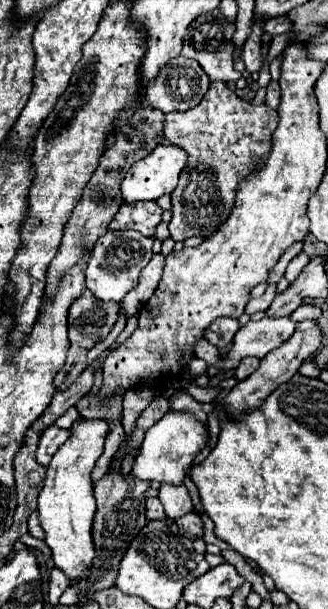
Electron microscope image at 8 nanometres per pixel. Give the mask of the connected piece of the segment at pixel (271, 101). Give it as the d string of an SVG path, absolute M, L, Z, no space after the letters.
M270 80L268 88L266 88L266 104L270 108L276 108L280 104L280 88L278 88L276 80Z

